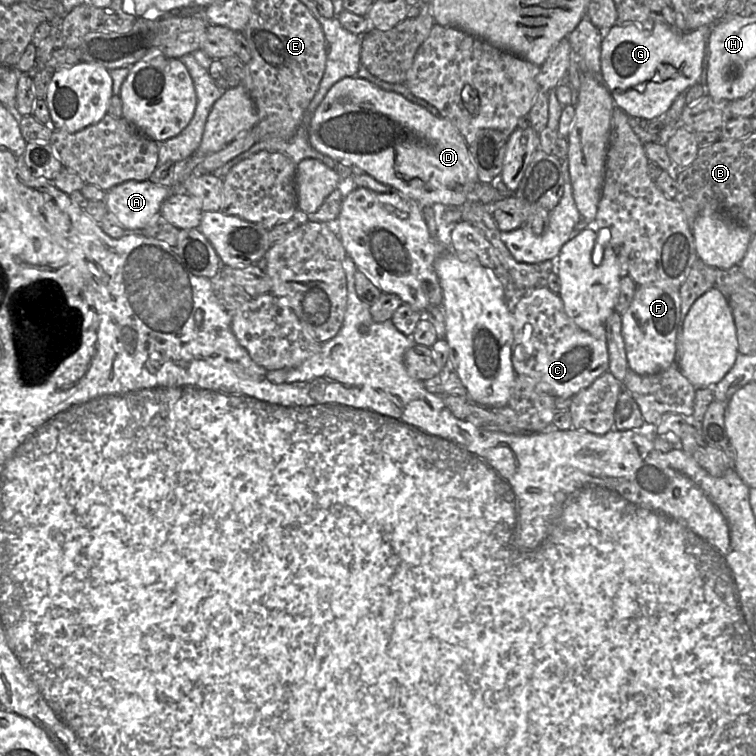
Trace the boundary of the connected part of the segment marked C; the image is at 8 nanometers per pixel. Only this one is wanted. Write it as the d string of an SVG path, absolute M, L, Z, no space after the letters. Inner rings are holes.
M537 288L525 294L513 309L510 309L513 317L513 338L512 338L512 365L516 376L526 376L535 382L535 386L555 398L574 397L580 391L588 388L597 378L608 372L609 353L606 339L598 339L590 333L580 329L575 322L566 314L563 302L559 294L553 293L549 288Z

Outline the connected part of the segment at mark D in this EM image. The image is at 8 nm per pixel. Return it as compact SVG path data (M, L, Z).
M359 77L344 78L330 88L310 119L308 134L310 145L321 154L332 158L336 162L341 162L345 165L351 165L355 169L372 176L380 183L390 186L405 197L417 202L421 207L433 206L435 204L464 204L465 202L469 201L468 194L479 181L476 167L469 154L469 145L465 142L462 135L448 119L443 117L436 117L424 107L410 102L402 95L383 90L378 86L370 83L369 81Z

